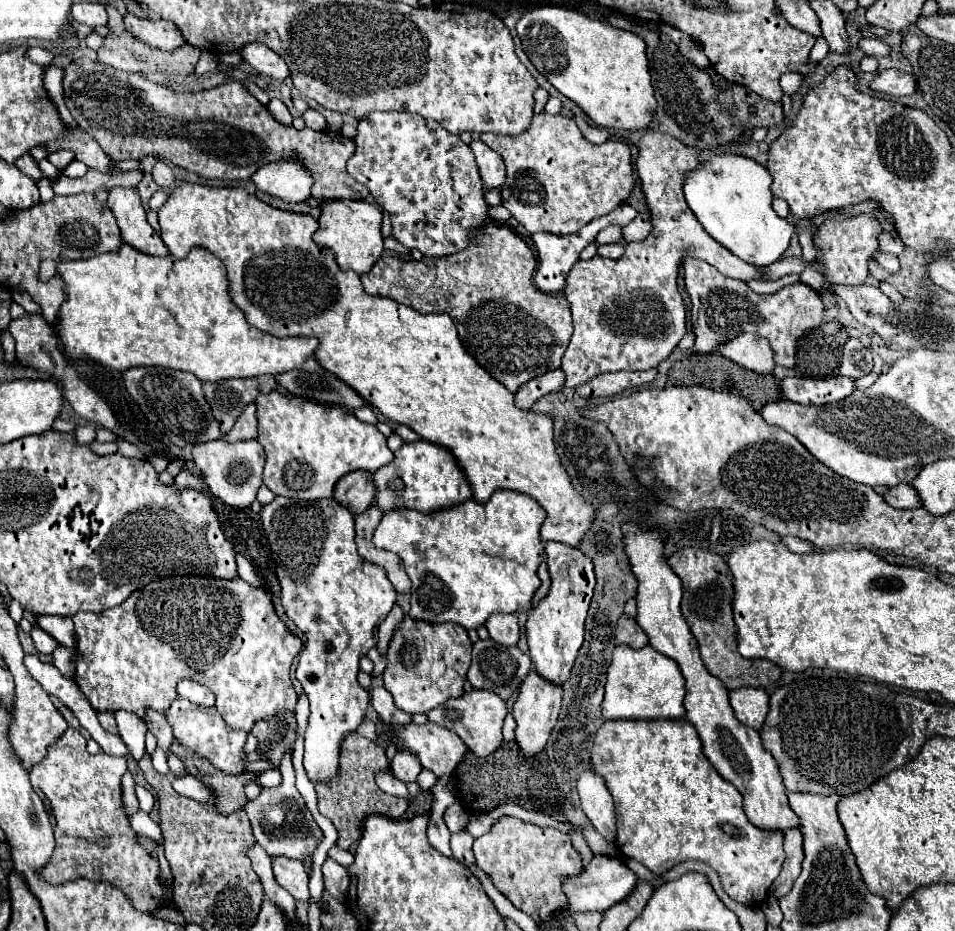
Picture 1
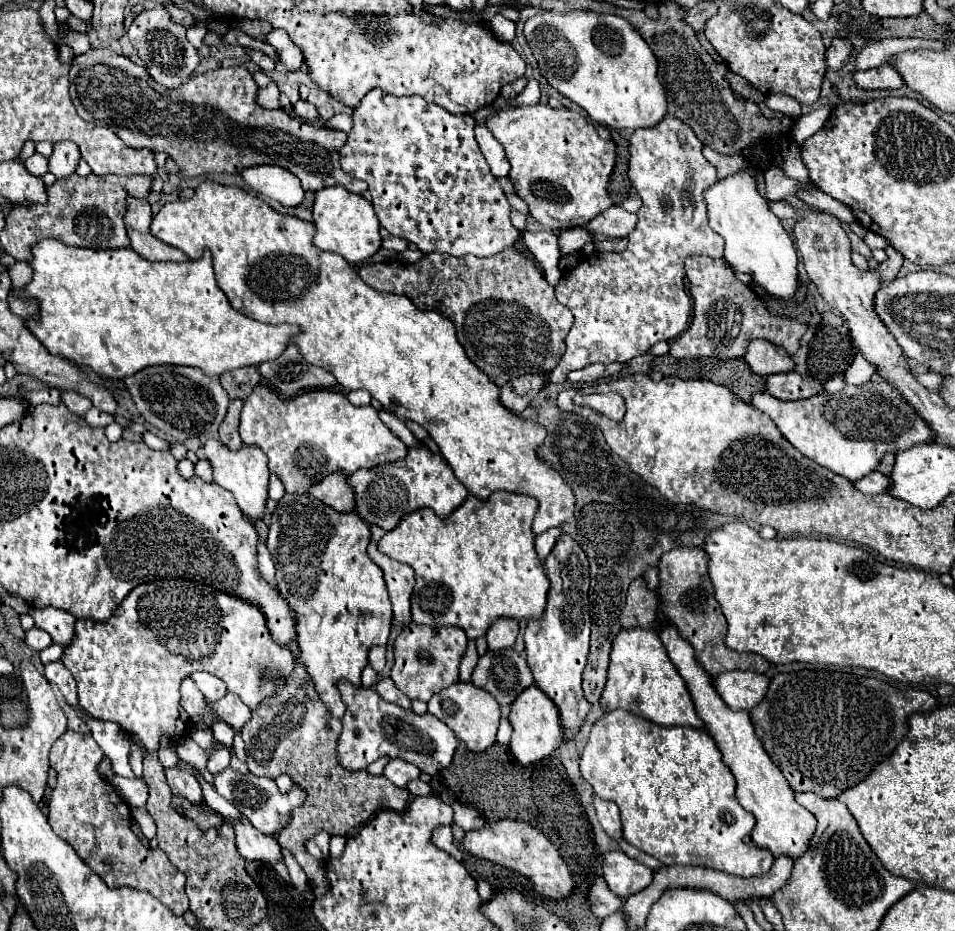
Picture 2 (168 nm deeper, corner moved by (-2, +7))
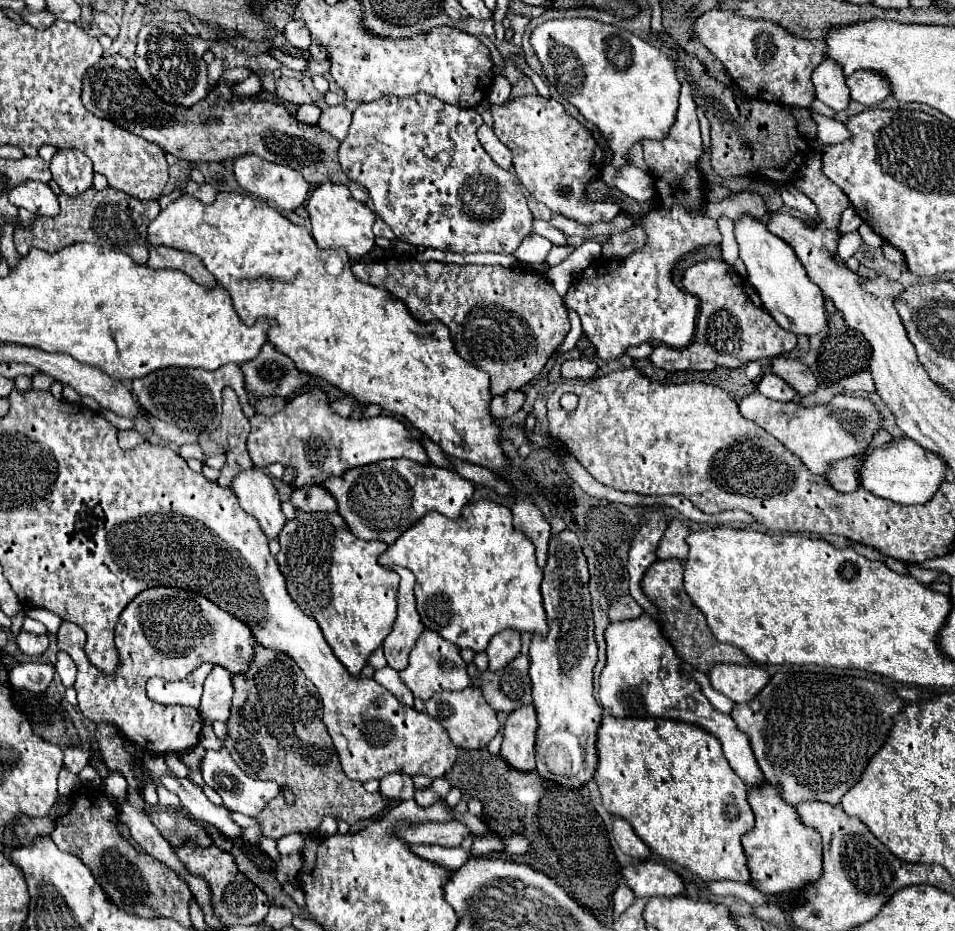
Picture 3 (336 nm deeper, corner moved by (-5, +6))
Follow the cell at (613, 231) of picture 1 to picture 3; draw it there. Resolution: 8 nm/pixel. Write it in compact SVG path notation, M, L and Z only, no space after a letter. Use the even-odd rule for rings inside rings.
M555 245L549 255L547 255L547 263L553 267L553 265L559 265L563 259L567 259L571 253L575 251L573 245Z

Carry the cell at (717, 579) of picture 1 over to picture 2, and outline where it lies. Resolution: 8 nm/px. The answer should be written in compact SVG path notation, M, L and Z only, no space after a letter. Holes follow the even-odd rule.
M674 548L658 562L658 592L662 602L662 612L666 614L666 622L670 622L678 634L694 648L694 658L710 676L728 670L754 670L766 672L770 662L758 654L738 654L724 644L726 636L726 620L720 610L718 600L714 598L714 588L710 586L710 578L706 574L706 556L700 548Z

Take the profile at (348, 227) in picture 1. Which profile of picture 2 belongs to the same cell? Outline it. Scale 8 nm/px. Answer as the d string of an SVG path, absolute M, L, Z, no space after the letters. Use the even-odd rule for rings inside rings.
M330 186L318 190L312 206L312 216L316 226L314 246L326 252L340 254L348 264L358 264L370 258L382 244L382 238L378 234L380 222L374 214L372 204L358 194L348 192L344 186Z

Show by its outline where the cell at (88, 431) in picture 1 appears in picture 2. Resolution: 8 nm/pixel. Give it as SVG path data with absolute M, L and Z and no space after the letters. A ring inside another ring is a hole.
M90 408L84 418L86 418L86 422L90 422L90 426L108 426L108 424L112 424L116 420L112 414L106 414L106 412L98 410L98 408Z

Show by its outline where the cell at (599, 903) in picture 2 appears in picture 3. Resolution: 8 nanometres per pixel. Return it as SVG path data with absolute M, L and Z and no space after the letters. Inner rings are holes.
M627 885L619 887L613 895L613 915L621 915L633 903L633 899L635 899L635 895Z

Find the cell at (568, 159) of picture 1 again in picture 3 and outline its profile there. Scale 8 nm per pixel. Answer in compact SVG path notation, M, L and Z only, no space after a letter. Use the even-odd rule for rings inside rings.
M527 95L527 97L515 97L503 105L491 105L489 111L493 117L495 135L513 151L513 167L517 179L539 203L547 205L553 213L561 213L583 225L597 223L597 221L611 221L619 213L617 203L597 203L587 199L587 191L585 191L587 183L597 179L605 167L603 149L593 139L591 131L585 125L581 125L575 117L571 117L559 101L543 99L539 95Z

